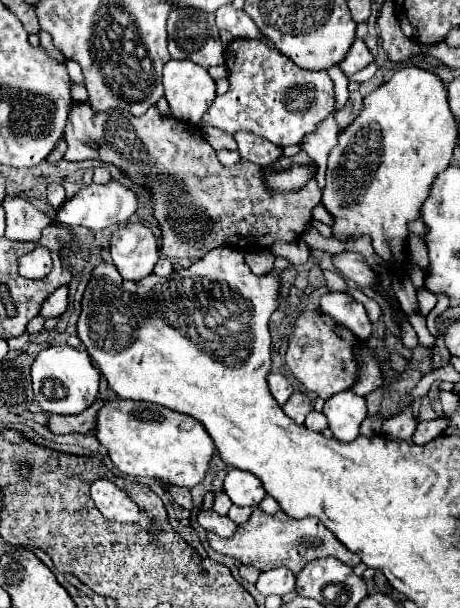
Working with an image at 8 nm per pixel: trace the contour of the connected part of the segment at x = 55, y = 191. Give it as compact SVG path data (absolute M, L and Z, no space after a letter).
M50 183L48 185L48 203L52 207L58 207L60 203L64 203L66 199L66 193L64 193L64 187L60 183Z

